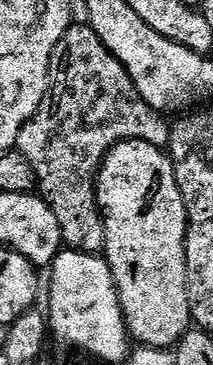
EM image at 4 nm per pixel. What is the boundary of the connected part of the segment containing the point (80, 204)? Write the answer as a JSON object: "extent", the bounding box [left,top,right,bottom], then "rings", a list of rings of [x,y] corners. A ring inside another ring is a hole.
{"extent":[17,24,171,253],"rings":[[[72,24],[51,56],[51,80],[39,109],[25,122],[19,132],[17,152],[29,159],[35,172],[38,196],[57,217],[63,244],[78,253],[103,253],[105,227],[97,212],[97,178],[107,152],[119,141],[144,141],[167,147],[171,144],[171,125],[150,108],[138,93],[125,66],[107,49],[88,24]]]}

